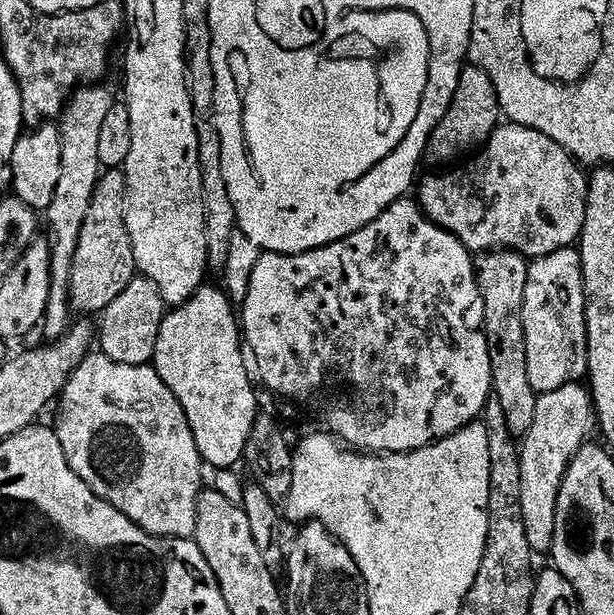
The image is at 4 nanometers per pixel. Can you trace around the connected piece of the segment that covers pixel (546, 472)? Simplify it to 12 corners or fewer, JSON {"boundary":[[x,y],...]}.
{"boundary":[[584,383],[538,395],[520,441],[523,526],[552,553],[565,472],[595,428]]}

